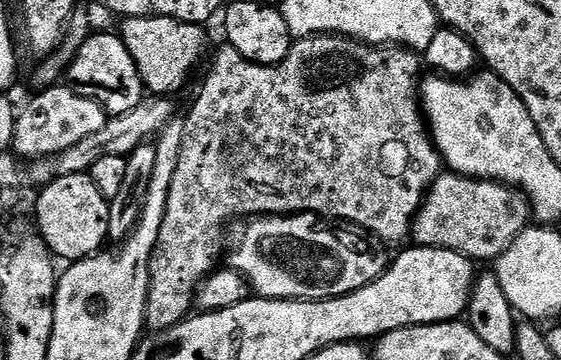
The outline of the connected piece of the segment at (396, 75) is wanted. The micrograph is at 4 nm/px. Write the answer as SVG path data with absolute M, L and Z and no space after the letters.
M316 33L300 38L298 41L292 42L289 53L281 62L274 63L266 67L260 63L249 61L245 57L241 57L241 53L237 53L237 49L233 49L230 45L223 45L223 48L215 55L215 60L211 63L211 68L207 71L207 76L203 79L203 84L199 87L199 96L195 99L195 104L191 107L191 112L185 115L183 124L185 125L185 133L181 141L181 158L177 160L177 173L173 173L173 185L169 185L169 197L165 205L165 221L161 221L161 229L157 233L157 245L153 249L153 257L151 258L151 276L149 277L149 297L147 298L147 321L146 326L152 332L164 331L173 325L177 325L181 320L188 318L192 314L193 308L197 303L197 292L203 286L203 280L216 270L219 254L223 251L223 243L219 240L219 230L226 225L230 219L243 219L248 217L270 217L273 215L297 215L300 213L310 213L320 217L326 217L328 220L344 219L347 223L356 223L359 227L364 227L371 235L376 235L383 243L399 243L403 238L411 235L411 225L415 221L415 215L419 211L419 206L427 197L427 191L431 188L431 184L439 178L444 170L445 164L442 155L435 148L435 140L431 138L431 132L425 122L425 116L421 110L421 100L419 98L419 85L421 82L421 74L419 75L419 63L421 67L421 59L416 52L402 45L372 45L370 43L360 43L358 39L349 39L346 35L329 35L326 33Z

